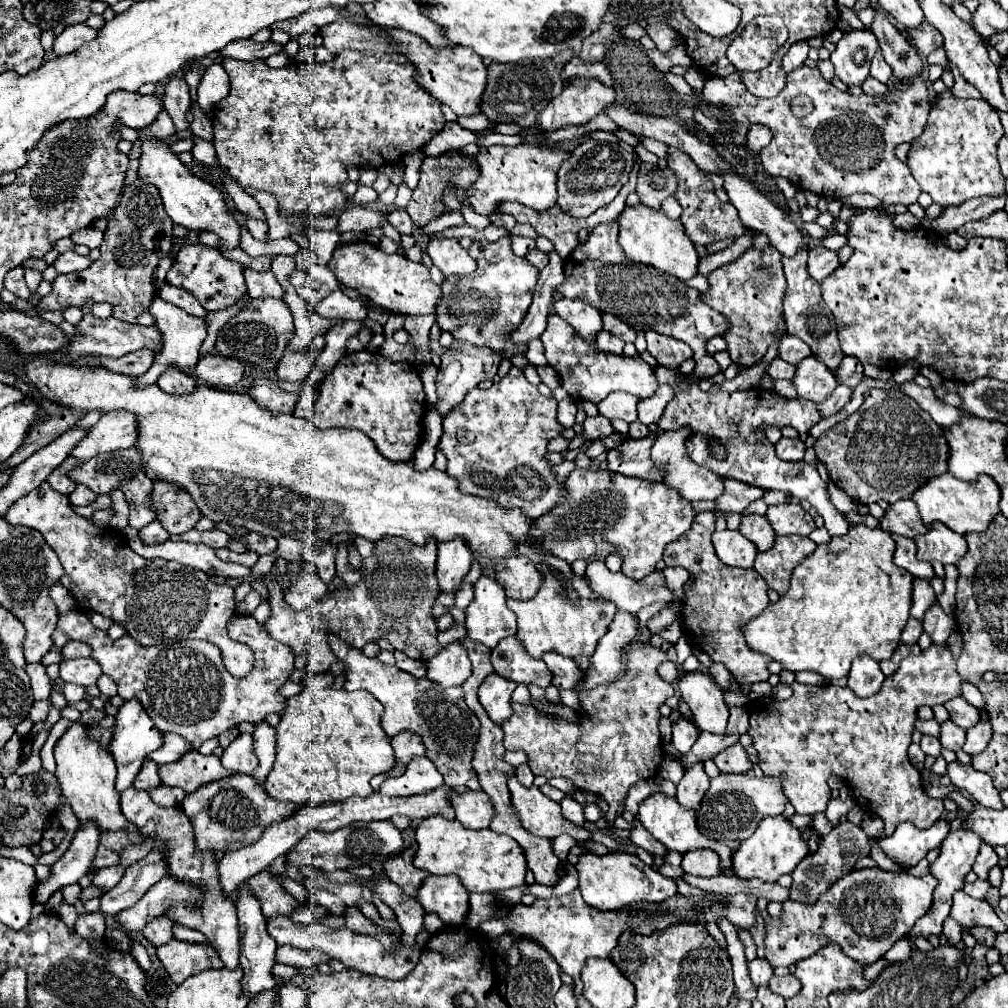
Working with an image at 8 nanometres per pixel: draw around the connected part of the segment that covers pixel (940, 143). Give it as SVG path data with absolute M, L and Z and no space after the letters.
M940 99L930 115L924 133L914 139L908 153L908 167L934 203L948 207L982 195L1002 195L1004 177L998 169L996 149L1004 137L1004 127L996 109L984 99Z

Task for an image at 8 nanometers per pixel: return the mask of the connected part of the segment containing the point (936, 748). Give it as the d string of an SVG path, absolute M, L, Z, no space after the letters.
M922 735L920 747L922 747L922 751L924 751L926 755L932 755L932 757L938 757L938 755L940 755L940 749L942 749L938 737L932 737L932 735Z

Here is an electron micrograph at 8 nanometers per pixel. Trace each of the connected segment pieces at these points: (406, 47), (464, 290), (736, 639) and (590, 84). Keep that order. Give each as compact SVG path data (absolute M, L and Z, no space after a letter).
M386 29L400 45L400 51L408 57L412 65L416 65L418 75L416 81L440 103L446 103L456 115L478 115L482 113L478 109L478 101L482 101L482 93L486 91L486 73L482 59L470 49L470 47L446 47L446 49L434 49L424 39L400 31L400 29Z
M502 237L496 243L488 243L488 241L474 241L470 245L470 255L478 261L478 269L470 275L470 277L446 277L442 283L442 299L438 301L438 325L440 329L450 331L456 339L464 339L472 345L478 347L490 347L496 353L506 349L506 359L512 359L510 355L514 353L514 343L510 341L510 333L514 329L518 329L518 325L522 323L522 317L526 317L526 311L530 307L532 301L532 293L538 281L538 269L534 269L534 265L530 265L530 261L526 261L524 257L518 257L512 247L510 247L510 237Z
M712 511L696 513L690 531L686 531L676 543L670 543L666 547L664 563L668 567L680 565L696 577L696 587L686 593L684 603L684 631L688 641L694 647L706 651L712 661L724 663L726 669L738 679L738 683L742 687L748 687L770 677L768 665L772 663L772 657L754 653L754 649L750 649L742 637L742 625L746 625L746 621L752 621L752 617L756 617L758 613L762 613L762 609L766 609L766 605L770 605L768 585L756 569L722 565L712 545L714 519L716 517Z
M572 77L570 85L564 85L564 91L554 97L536 117L536 127L542 131L556 131L566 125L586 125L596 115L600 115L606 107L616 103L616 91L612 87L602 85L600 81L586 79L586 77Z

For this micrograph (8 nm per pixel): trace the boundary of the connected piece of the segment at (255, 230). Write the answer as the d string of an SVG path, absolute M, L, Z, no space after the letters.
M246 219L246 225L248 225L248 231L252 233L252 237L254 239L258 239L258 241L266 241L266 237L268 237L268 225L266 225L266 221L256 221L256 219Z

